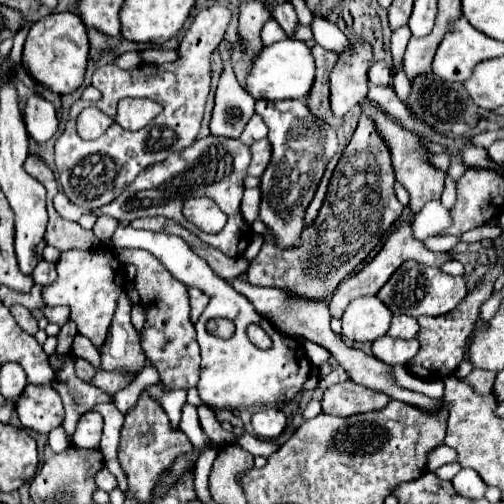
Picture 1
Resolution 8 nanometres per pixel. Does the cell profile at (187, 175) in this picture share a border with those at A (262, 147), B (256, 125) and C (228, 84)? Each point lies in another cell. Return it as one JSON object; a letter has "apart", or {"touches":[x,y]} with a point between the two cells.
{"A":{"touches":[249,162]},"B":{"touches":[243,144]},"C":{"touches":[224,137]}}

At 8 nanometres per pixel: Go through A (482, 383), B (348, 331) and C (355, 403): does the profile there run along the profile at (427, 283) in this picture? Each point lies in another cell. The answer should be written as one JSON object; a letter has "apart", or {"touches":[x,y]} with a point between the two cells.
{"A":"apart","B":{"touches":[384,304]},"C":"apart"}

